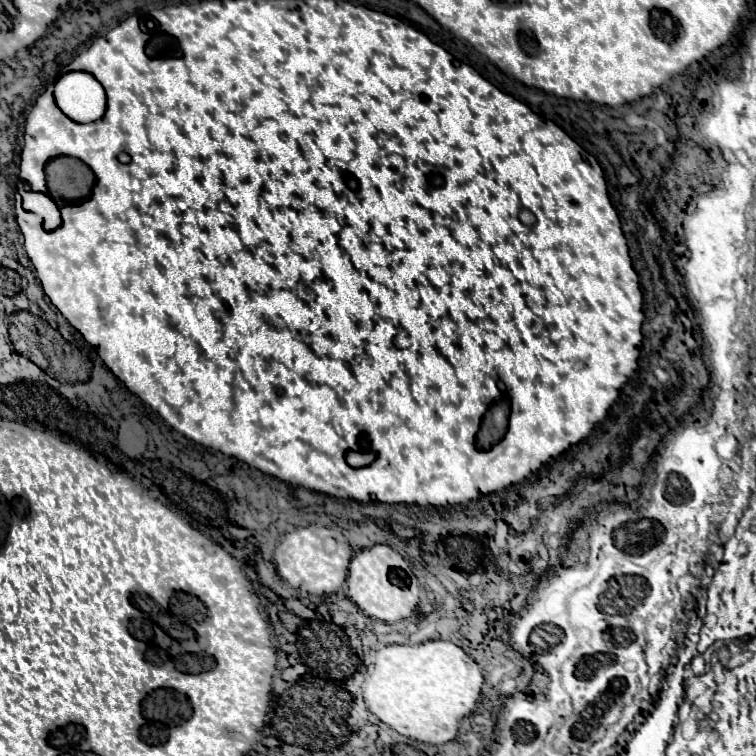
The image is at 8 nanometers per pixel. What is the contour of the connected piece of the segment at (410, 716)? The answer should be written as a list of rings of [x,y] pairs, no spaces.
[[[431,640],[413,646],[383,646],[377,650],[373,660],[375,662],[363,682],[367,708],[399,734],[425,744],[445,744],[457,736],[459,720],[475,710],[475,704],[481,696],[481,686],[485,682],[477,662],[467,656],[457,644],[445,640]]]

